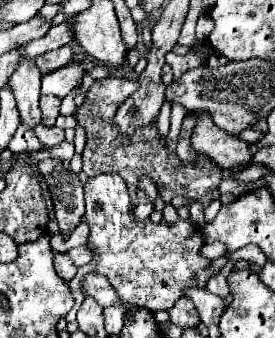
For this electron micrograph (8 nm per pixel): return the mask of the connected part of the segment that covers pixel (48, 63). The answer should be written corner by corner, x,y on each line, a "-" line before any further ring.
73,44
71,46
61,46
59,50
51,50
43,56
39,56
35,60
35,64
41,70
41,74
47,74
47,72
53,72
53,70
65,66
67,62
71,62
71,58
73,58

